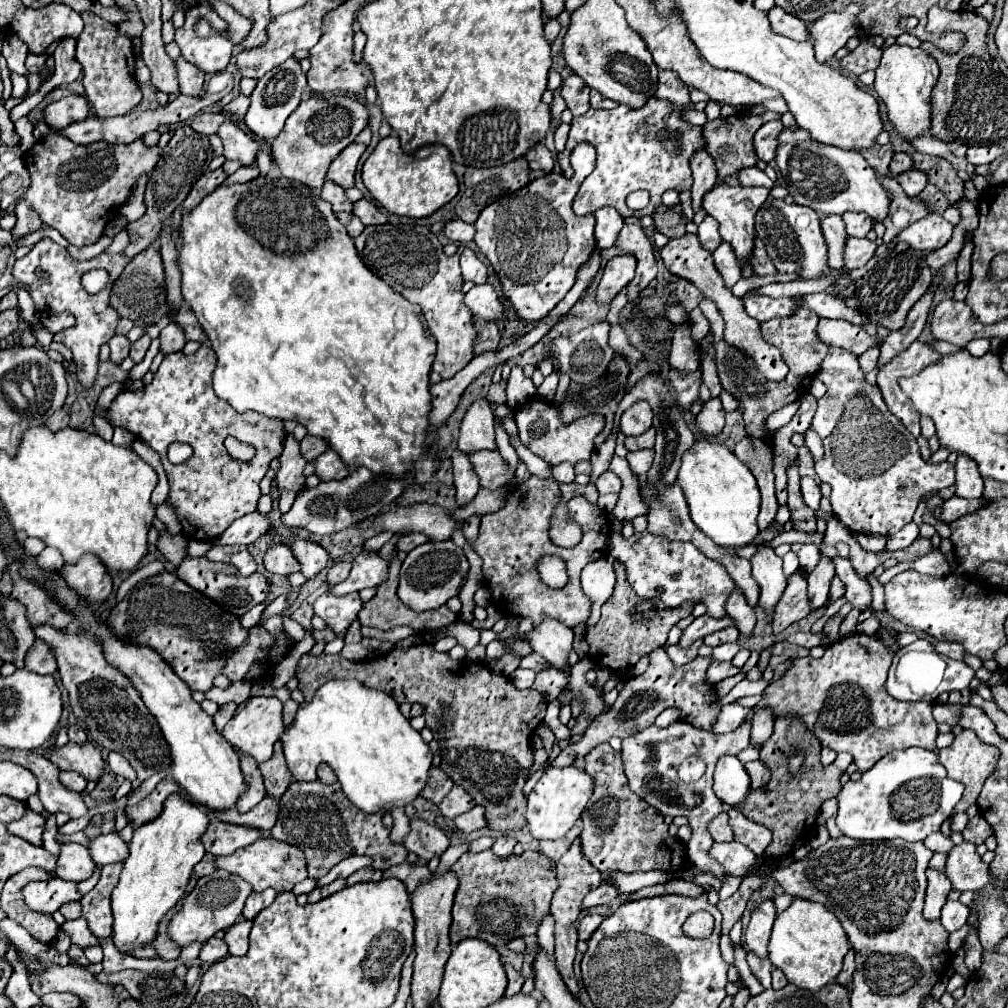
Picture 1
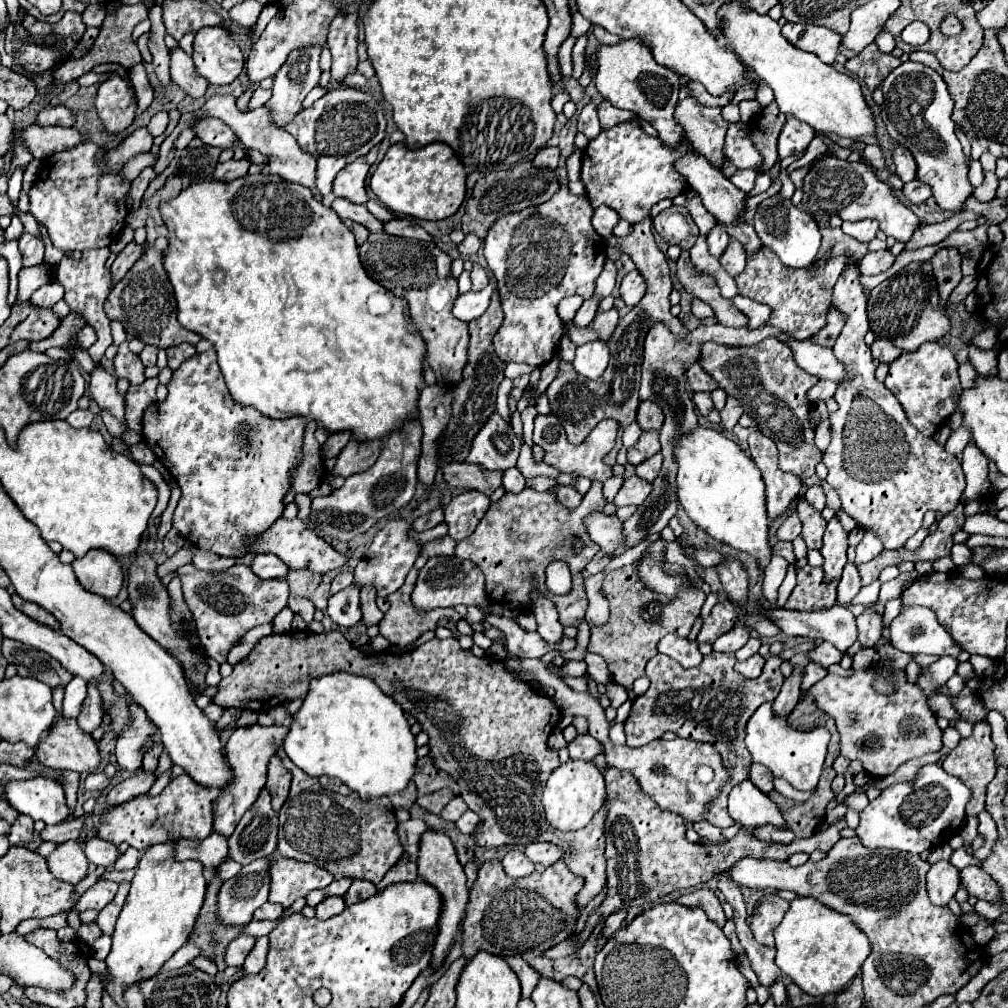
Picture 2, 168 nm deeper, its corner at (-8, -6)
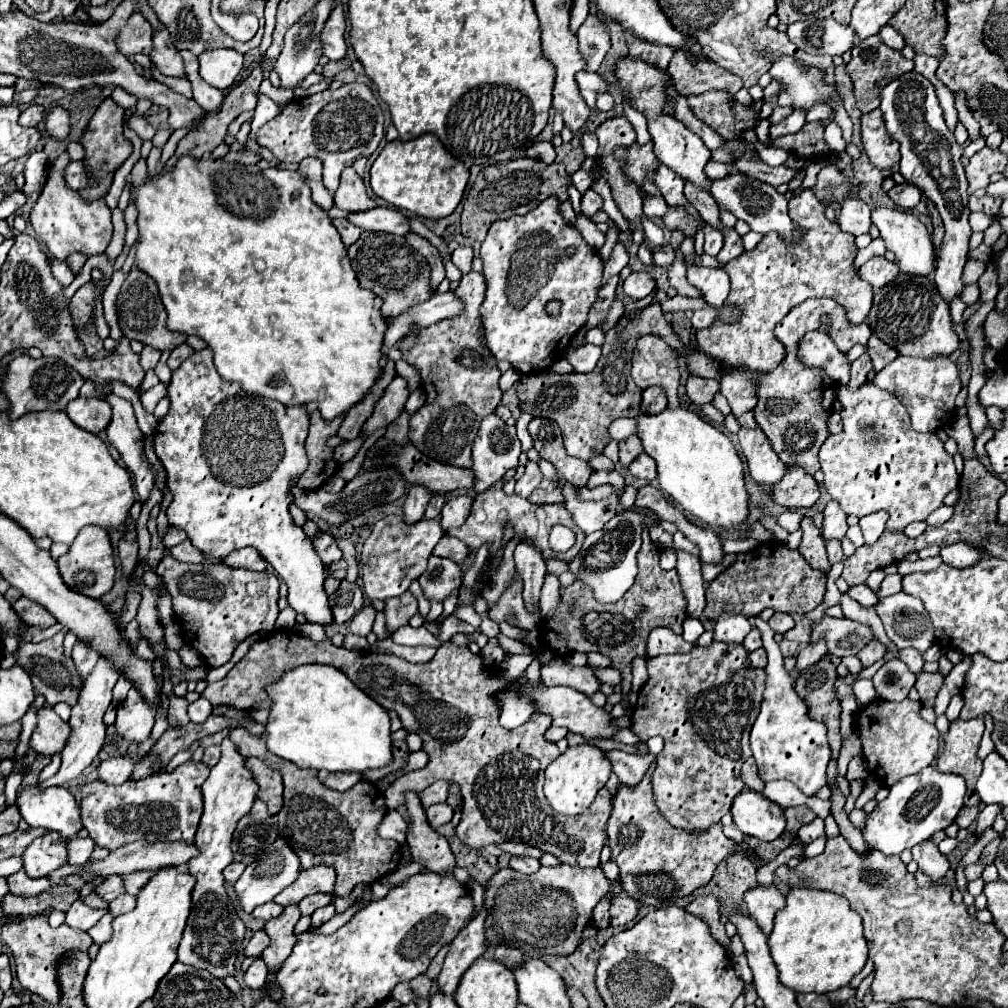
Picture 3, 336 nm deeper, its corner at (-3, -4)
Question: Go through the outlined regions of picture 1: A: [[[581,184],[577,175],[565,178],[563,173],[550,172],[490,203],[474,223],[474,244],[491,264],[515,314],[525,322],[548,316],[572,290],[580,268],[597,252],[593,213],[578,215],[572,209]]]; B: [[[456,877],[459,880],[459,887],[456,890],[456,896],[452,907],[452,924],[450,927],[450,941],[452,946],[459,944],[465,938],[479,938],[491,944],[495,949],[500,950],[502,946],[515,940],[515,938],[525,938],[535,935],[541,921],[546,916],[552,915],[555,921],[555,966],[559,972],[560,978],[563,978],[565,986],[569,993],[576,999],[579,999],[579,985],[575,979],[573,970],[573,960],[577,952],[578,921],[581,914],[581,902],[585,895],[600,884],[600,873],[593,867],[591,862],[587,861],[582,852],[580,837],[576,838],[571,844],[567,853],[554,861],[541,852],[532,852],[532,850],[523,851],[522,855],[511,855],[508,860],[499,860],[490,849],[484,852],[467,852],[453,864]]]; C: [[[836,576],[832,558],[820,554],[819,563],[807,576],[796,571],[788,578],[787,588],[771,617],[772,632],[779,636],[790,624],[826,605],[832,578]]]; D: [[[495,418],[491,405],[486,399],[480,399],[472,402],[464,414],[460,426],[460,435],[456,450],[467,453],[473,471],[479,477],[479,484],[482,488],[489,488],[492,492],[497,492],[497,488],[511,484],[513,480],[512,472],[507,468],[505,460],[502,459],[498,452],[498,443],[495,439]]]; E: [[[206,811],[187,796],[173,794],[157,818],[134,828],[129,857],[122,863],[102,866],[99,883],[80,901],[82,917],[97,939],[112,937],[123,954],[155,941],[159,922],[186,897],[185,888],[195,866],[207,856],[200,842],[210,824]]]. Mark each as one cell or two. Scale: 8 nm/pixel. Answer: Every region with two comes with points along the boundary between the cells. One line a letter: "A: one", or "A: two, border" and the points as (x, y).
A: one
B: two, border (556, 861), (555, 868), (558, 888), (550, 901), (549, 910), (551, 914)
C: two, border (806, 577), (807, 600), (814, 609)
D: two, border (497, 450), (481, 449), (468, 454)
E: two, border (122, 863), (122, 869), (116, 884), (111, 890), (110, 896), (113, 918), (112, 936)

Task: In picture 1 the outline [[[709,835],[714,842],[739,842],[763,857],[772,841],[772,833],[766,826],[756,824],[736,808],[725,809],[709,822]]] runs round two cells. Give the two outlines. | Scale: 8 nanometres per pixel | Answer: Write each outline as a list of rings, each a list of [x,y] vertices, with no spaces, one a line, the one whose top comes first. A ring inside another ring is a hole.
[[[736,808],[729,809],[729,823],[733,831],[733,841],[747,846],[754,851],[754,854],[762,858],[772,841],[769,828],[752,822]]]
[[[725,809],[709,822],[709,835],[714,842],[732,842],[733,831],[729,823],[729,810]]]

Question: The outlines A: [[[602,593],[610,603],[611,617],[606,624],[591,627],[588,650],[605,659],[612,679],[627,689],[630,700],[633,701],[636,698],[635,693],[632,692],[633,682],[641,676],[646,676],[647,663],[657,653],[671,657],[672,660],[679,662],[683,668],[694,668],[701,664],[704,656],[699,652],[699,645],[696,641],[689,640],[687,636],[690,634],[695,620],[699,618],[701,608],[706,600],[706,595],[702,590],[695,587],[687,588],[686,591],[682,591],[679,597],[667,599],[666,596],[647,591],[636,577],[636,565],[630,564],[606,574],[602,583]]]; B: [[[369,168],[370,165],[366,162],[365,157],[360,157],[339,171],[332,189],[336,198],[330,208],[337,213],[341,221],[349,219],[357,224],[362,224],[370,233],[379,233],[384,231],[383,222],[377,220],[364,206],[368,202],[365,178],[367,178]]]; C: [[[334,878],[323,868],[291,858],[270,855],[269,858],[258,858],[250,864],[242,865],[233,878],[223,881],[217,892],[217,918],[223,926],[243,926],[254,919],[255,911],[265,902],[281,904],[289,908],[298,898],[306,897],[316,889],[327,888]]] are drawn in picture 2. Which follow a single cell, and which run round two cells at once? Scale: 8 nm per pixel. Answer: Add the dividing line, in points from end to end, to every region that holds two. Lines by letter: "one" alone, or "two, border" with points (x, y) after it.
A: two, border (686, 638), (674, 633), (667, 633), (657, 644), (658, 652)
B: two, border (336, 197), (341, 196), (353, 203), (363, 205)
C: two, border (269, 858), (267, 865), (267, 878), (269, 880), (268, 901)

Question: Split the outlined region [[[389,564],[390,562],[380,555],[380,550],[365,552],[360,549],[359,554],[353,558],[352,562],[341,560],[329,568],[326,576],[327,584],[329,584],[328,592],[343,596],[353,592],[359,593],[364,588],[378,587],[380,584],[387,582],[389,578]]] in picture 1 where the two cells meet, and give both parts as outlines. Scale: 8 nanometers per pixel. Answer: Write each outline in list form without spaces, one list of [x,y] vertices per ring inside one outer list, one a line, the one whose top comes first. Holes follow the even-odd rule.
[[[360,549],[351,564],[348,578],[336,586],[330,586],[328,592],[339,596],[359,593],[364,588],[378,587],[389,578],[390,562],[380,555],[380,550],[365,552]]]
[[[343,560],[336,562],[329,568],[327,573],[327,584],[328,586],[336,586],[340,582],[343,582],[348,578],[349,572],[351,571],[351,562],[345,562]]]

